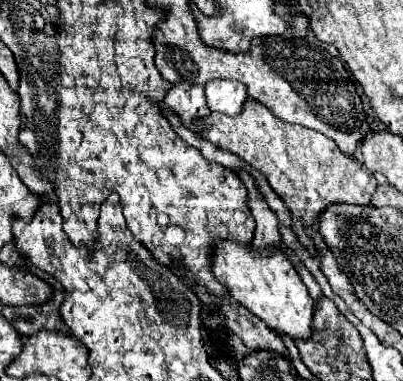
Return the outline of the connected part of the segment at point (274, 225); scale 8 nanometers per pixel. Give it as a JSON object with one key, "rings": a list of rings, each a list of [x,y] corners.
{"rings":[[[241,170],[237,174],[239,174],[239,178],[245,182],[245,186],[249,190],[249,208],[251,208],[251,214],[253,214],[253,218],[257,222],[255,236],[253,236],[255,246],[257,248],[259,246],[277,246],[277,242],[281,240],[281,236],[279,236],[279,222],[277,222],[275,214],[261,200],[261,194],[257,192],[257,184],[251,178],[251,174],[245,172],[245,170]]]}

